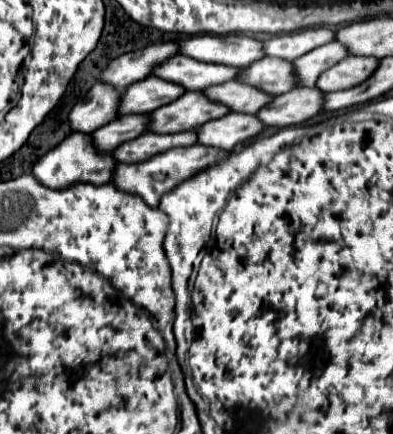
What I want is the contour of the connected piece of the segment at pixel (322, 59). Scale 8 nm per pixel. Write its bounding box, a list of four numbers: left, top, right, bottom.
[293,41,349,87]

